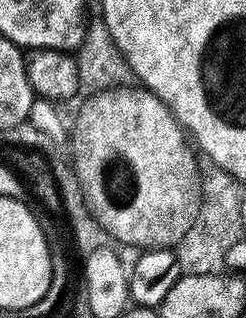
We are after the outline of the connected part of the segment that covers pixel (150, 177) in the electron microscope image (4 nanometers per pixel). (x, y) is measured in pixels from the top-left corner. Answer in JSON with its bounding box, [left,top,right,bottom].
[71,85,203,251]

